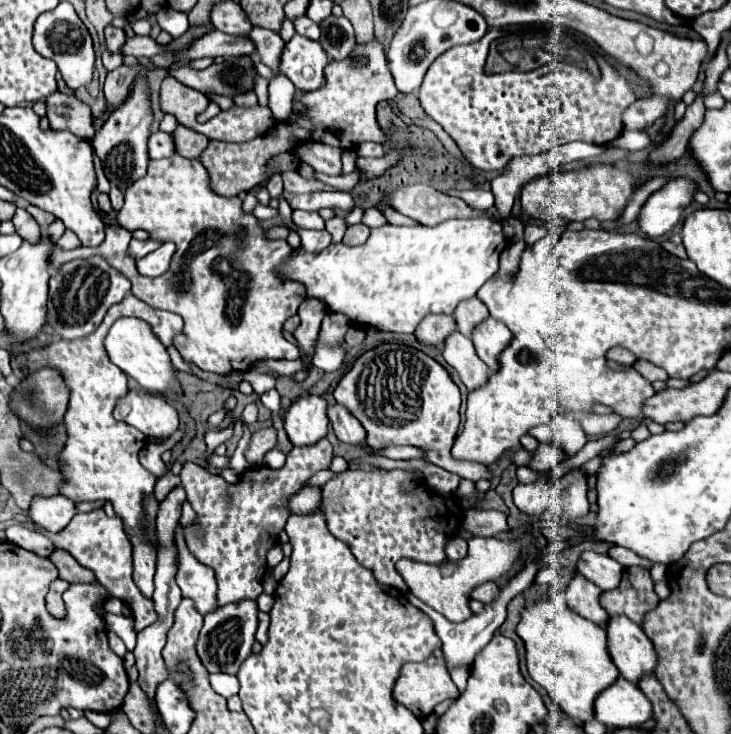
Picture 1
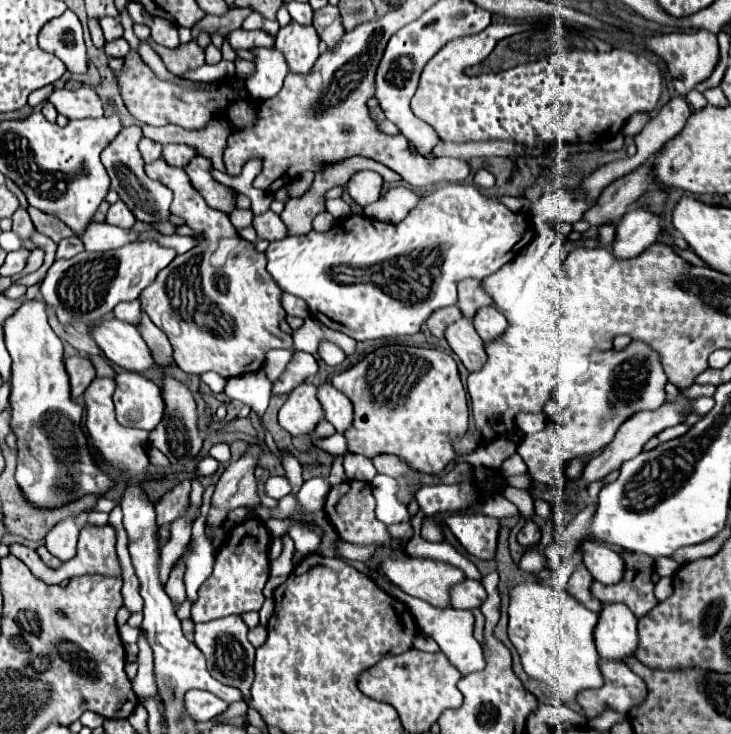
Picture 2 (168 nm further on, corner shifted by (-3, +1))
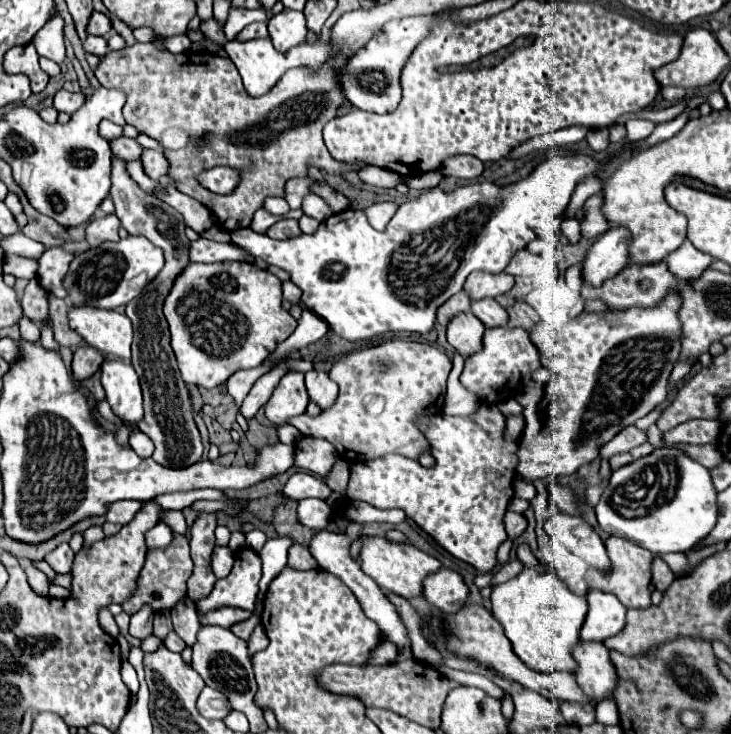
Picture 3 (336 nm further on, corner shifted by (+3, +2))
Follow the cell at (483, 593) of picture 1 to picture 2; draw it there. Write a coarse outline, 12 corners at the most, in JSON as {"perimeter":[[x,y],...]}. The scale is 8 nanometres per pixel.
{"perimeter":[[481,580],[453,586],[453,608],[477,608],[487,600]]}

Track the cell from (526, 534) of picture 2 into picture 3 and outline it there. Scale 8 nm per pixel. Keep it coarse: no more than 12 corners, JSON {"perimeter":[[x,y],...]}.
{"perimeter":[[517,547],[491,611],[535,671],[575,671],[587,601]]}

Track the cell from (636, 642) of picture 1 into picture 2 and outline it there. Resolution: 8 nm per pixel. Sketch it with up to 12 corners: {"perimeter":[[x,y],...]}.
{"perimeter":[[605,604],[595,628],[601,658],[625,662],[639,650],[637,618]]}

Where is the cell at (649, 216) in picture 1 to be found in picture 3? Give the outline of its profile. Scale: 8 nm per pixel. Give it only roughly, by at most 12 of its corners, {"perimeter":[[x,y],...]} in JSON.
{"perimeter":[[603,233],[587,251],[583,281],[603,285],[627,265],[631,237]]}

